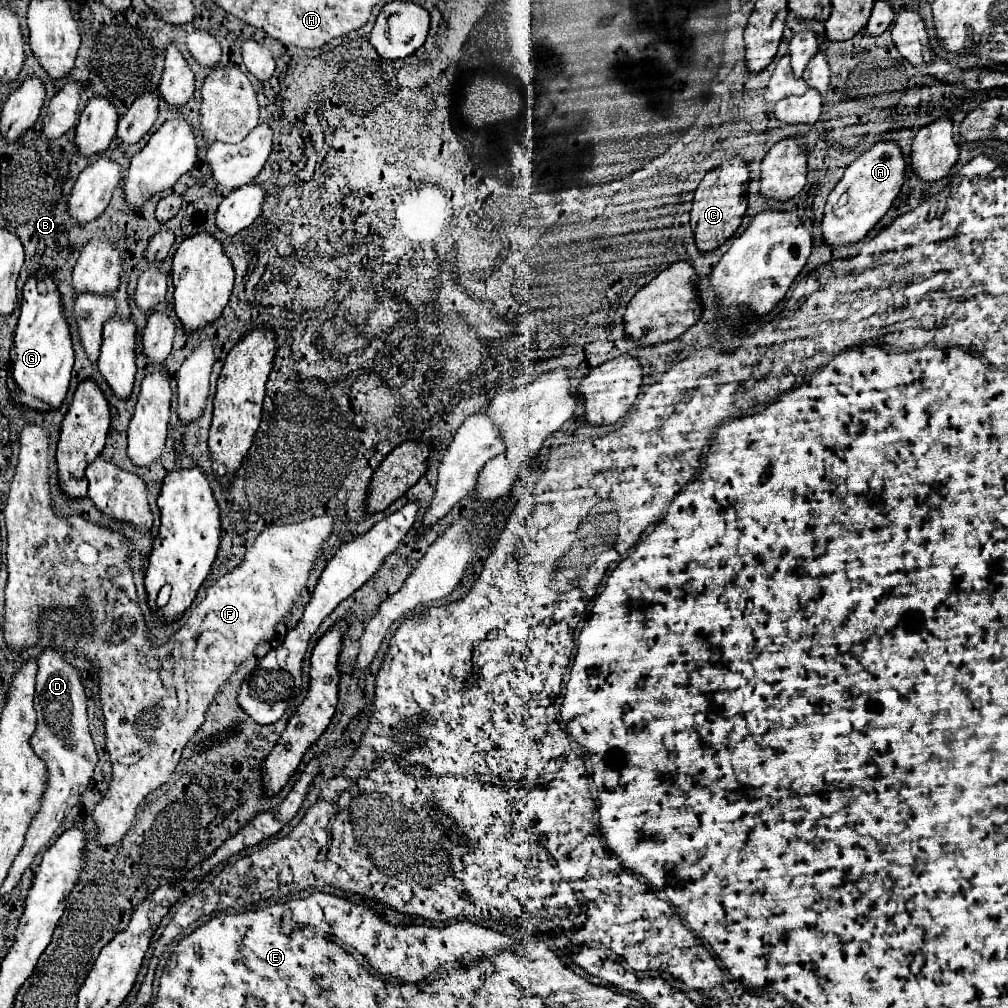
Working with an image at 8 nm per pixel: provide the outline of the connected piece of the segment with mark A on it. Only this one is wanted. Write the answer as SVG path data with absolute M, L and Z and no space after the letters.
M879 141L857 161L853 161L843 179L831 191L823 209L823 243L829 247L861 241L893 205L905 179L905 159L895 141Z

